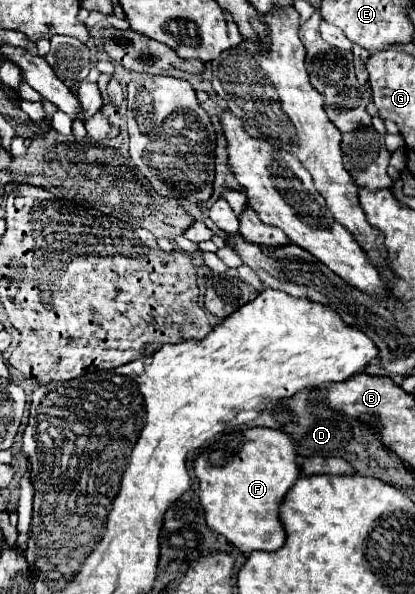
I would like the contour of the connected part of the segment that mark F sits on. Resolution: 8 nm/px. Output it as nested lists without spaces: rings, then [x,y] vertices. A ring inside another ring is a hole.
[[[247,428],[223,434],[199,452],[193,466],[199,480],[199,502],[205,510],[205,522],[213,532],[225,536],[243,554],[251,554],[255,550],[273,552],[285,544],[285,530],[279,522],[279,504],[299,478],[297,454],[287,434],[271,428]]]

